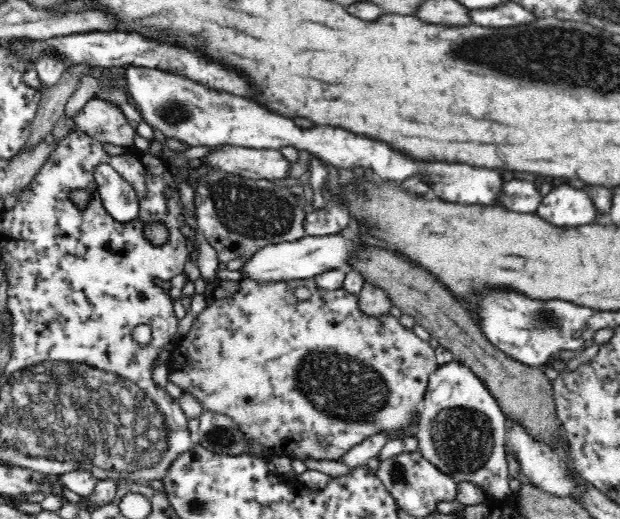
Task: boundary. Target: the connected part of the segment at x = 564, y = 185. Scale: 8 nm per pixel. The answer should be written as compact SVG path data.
M559 180L552 187L543 197L537 213L554 225L586 225L600 219L588 187L567 180Z

